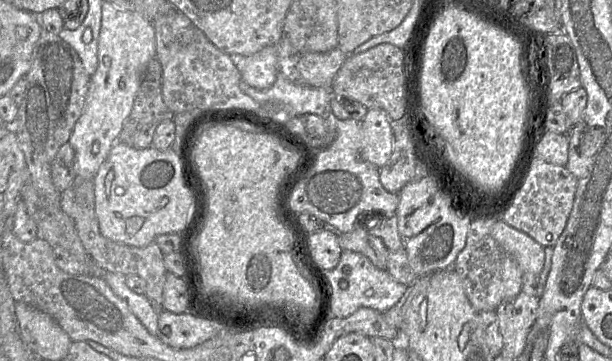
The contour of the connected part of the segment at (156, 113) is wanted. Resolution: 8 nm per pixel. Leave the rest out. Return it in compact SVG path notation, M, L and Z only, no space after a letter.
M155 56L146 67L132 111L118 140L133 148L148 148L152 146L157 126L165 119L173 119L174 115L163 100L162 67Z

